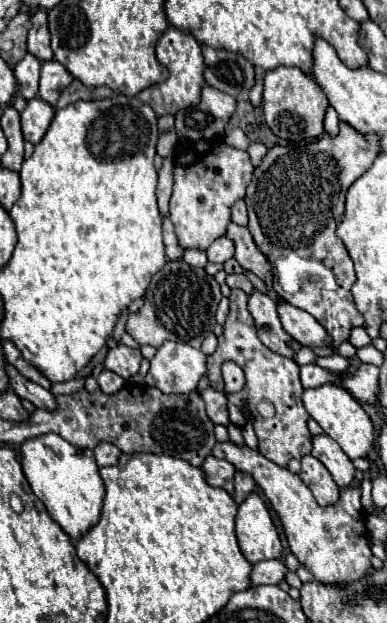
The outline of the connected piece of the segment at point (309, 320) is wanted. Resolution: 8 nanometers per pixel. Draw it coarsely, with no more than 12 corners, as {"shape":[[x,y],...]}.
{"shape":[[277,303],[283,329],[307,347],[327,345],[323,327],[309,313]]}

